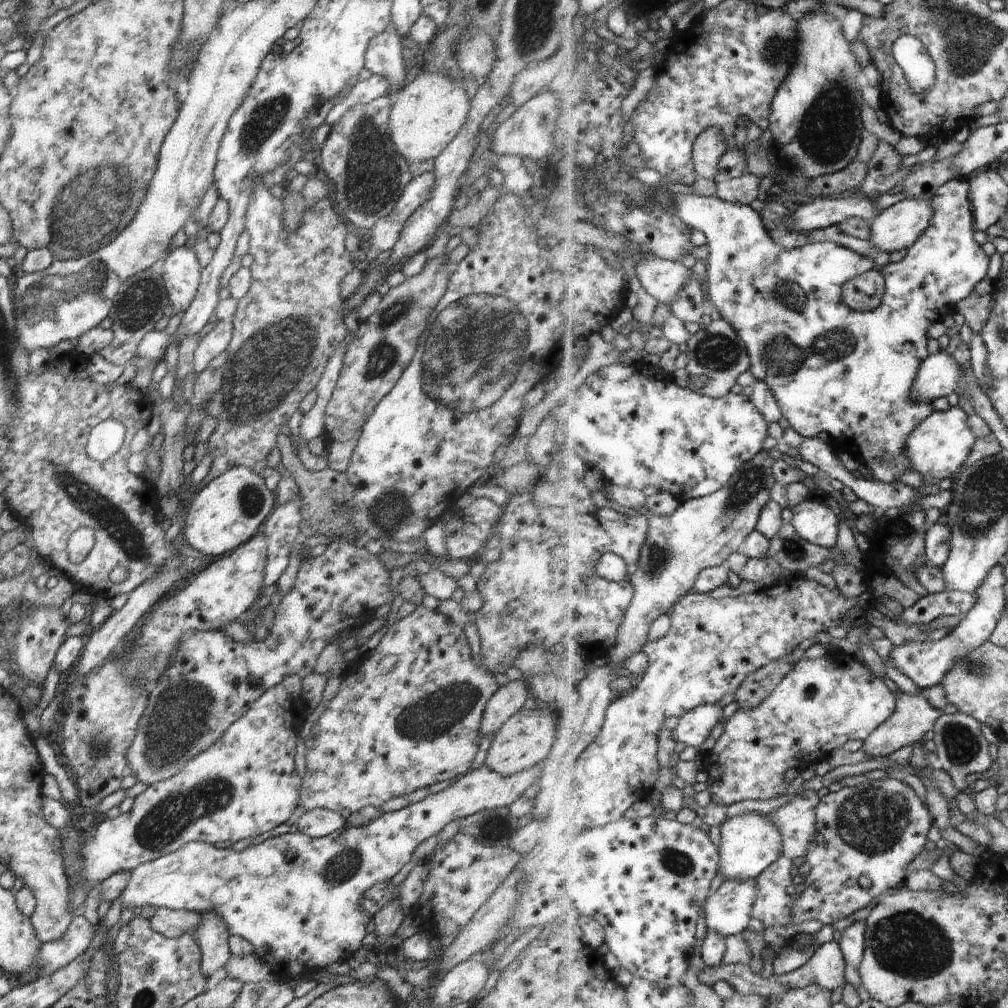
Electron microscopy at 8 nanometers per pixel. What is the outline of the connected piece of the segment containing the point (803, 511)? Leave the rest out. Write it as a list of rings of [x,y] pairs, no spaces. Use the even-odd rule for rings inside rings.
[[[806,498],[803,503],[796,505],[792,510],[795,514],[793,524],[807,541],[828,548],[836,546],[838,536],[840,536],[840,515],[836,514],[828,504]]]

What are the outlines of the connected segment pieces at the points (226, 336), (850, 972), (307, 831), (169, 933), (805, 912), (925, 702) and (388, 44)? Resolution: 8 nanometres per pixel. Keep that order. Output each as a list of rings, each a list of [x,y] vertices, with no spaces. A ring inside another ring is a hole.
[[[222,320],[203,338],[195,350],[192,364],[194,372],[198,374],[208,369],[208,362],[227,349],[231,341],[232,327],[232,322]]]
[[[863,920],[845,929],[840,946],[847,958],[847,982],[855,986],[863,985],[861,966],[866,950],[867,921]]]
[[[321,808],[305,811],[295,822],[296,828],[310,838],[323,837],[340,830],[345,824],[345,819],[340,814]]]
[[[157,909],[148,923],[154,932],[170,939],[186,933],[195,934],[201,923],[201,916],[196,911]]]
[[[883,774],[872,775],[868,779],[853,787],[841,787],[837,793],[830,793],[821,799],[817,808],[817,827],[826,838],[827,853],[824,860],[813,867],[804,880],[805,890],[796,900],[793,910],[793,920],[796,923],[804,924],[808,920],[816,919],[825,925],[833,925],[838,920],[875,904],[879,897],[906,882],[909,866],[930,845],[928,834],[934,826],[934,818],[928,805],[916,794],[916,790],[906,781],[888,778]],[[862,876],[871,878],[872,885],[869,889],[862,886]]]
[[[940,683],[932,688],[920,688],[918,694],[908,694],[899,689],[897,696],[897,711],[877,731],[874,731],[869,739],[864,742],[863,749],[871,758],[888,757],[904,747],[914,746],[916,743],[924,743],[934,732],[937,722],[944,715],[948,706],[949,696],[946,687]]]
[[[384,32],[369,40],[365,52],[365,68],[388,81],[388,90],[385,95],[394,102],[396,95],[401,91],[406,80],[408,69],[402,58],[402,49],[405,43],[394,32]]]

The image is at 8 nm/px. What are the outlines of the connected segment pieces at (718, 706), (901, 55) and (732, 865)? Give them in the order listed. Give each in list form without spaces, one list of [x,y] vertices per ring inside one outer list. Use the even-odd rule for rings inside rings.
[[[723,703],[703,704],[693,711],[687,712],[674,730],[674,740],[697,749],[710,738],[712,730],[718,724],[724,724]]]
[[[902,35],[894,44],[894,58],[919,95],[925,95],[937,85],[937,64],[921,38]]]
[[[749,811],[728,819],[722,825],[722,846],[720,846],[720,871],[724,880],[729,878],[758,878],[770,868],[783,853],[785,838],[782,829],[771,819],[770,814]]]

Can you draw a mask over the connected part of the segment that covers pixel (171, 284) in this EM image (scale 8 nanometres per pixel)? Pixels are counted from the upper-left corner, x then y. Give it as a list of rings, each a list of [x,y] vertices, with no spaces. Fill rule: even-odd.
[[[178,247],[163,261],[162,276],[174,314],[186,312],[201,281],[201,267],[192,248]]]

